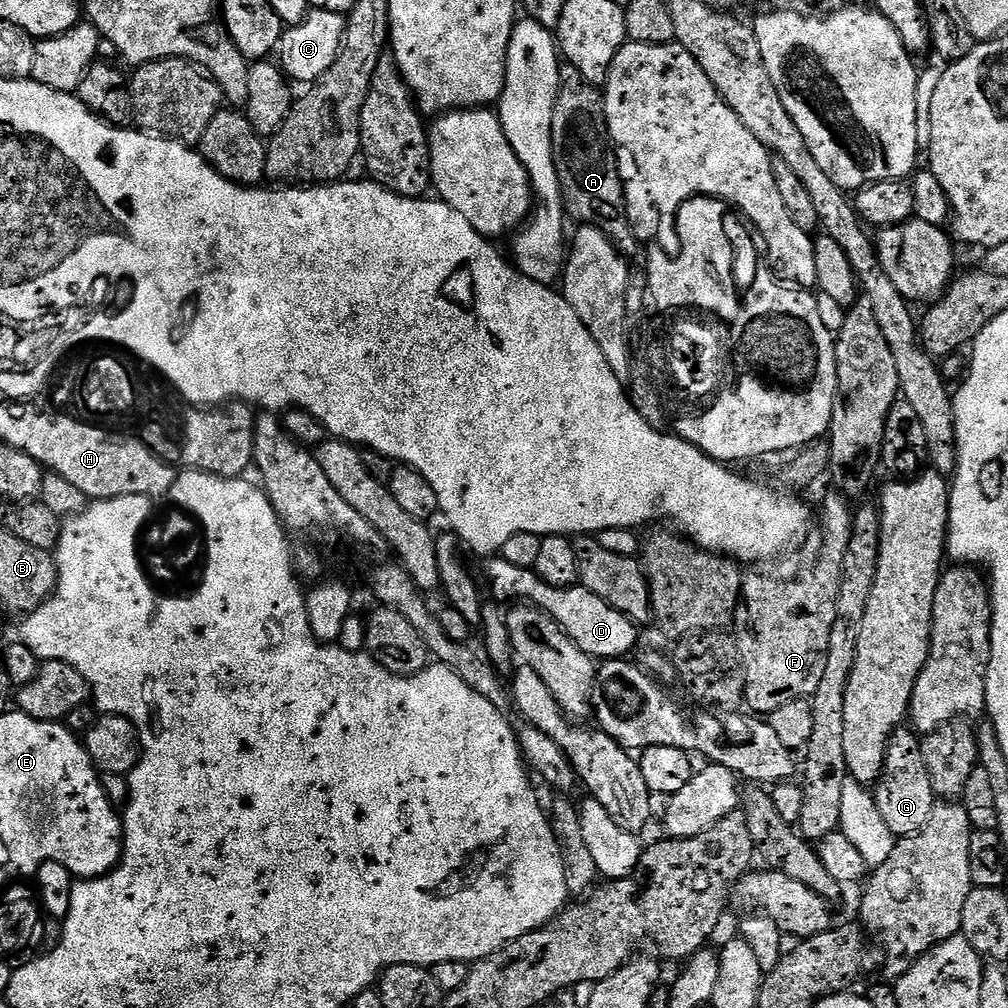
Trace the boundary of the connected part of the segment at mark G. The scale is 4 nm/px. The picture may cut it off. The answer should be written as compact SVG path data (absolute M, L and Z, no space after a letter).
M901 726L894 730L886 746L884 769L874 785L876 805L886 826L896 837L913 836L930 822L930 814L936 809L938 798L926 774L926 762L922 762L921 737L911 727Z

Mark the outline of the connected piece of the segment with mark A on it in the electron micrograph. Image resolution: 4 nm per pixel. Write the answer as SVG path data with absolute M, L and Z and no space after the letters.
M565 63L560 69L560 89L554 102L554 118L552 119L552 153L554 166L558 170L558 182L564 195L564 211L572 216L580 226L597 228L610 238L610 242L626 258L632 258L638 248L634 238L634 230L630 230L630 222L626 218L624 205L624 187L616 161L616 149L612 147L612 135L608 132L608 123L604 113L604 97L601 89L595 84L586 82L574 70L574 66Z

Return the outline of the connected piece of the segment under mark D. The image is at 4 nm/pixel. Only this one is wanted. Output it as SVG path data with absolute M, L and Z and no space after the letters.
M488 558L485 559L488 560L484 564L484 580L483 583L486 585L488 583L488 588L490 591L492 591L492 596L491 599L496 602L505 602L504 600L508 600L507 602L527 602L529 604L535 604L537 608L543 608L544 611L550 613L550 615L556 619L560 625L562 626L562 630L564 633L566 633L567 636L570 637L571 640L581 650L586 653L586 655L595 658L597 661L603 662L606 660L615 660L617 658L624 658L627 657L629 654L627 653L628 651L631 650L632 647L635 646L636 644L636 632L638 632L637 625L632 623L632 620L628 616L624 616L622 613L620 613L618 610L614 610L614 606L610 606L606 602L602 602L602 598L598 598L598 594L590 594L590 590L586 590L585 588L579 587L579 586L573 586L570 588L555 588L554 586L550 586L546 582L542 582L538 578L538 574L531 568L519 568L518 566L510 566L510 562L506 562L502 558Z

